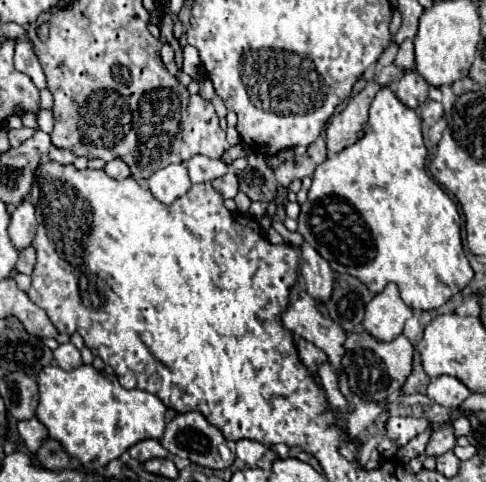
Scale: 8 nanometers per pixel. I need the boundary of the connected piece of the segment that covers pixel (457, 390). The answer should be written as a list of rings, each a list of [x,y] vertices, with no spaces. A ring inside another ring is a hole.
[[[440,375],[430,381],[426,395],[442,407],[458,407],[466,397],[470,397],[470,391],[456,377]]]

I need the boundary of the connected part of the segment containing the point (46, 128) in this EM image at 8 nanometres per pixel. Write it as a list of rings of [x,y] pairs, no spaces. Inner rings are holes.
[[[40,109],[40,113],[38,113],[38,127],[40,127],[44,133],[50,133],[50,131],[52,131],[52,125],[54,125],[52,111]]]

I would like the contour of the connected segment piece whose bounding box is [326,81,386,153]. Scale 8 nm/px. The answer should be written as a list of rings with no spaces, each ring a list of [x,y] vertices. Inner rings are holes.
[[[368,83],[358,95],[350,99],[346,109],[330,119],[330,125],[326,129],[326,145],[330,153],[338,153],[344,147],[350,147],[364,135],[364,123],[368,123],[368,107],[380,87],[386,87],[382,83]]]

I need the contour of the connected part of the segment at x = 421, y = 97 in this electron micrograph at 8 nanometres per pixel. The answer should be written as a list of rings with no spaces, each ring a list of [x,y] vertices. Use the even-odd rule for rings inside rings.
[[[406,71],[394,85],[396,97],[410,109],[418,109],[428,99],[428,83],[414,71]]]

